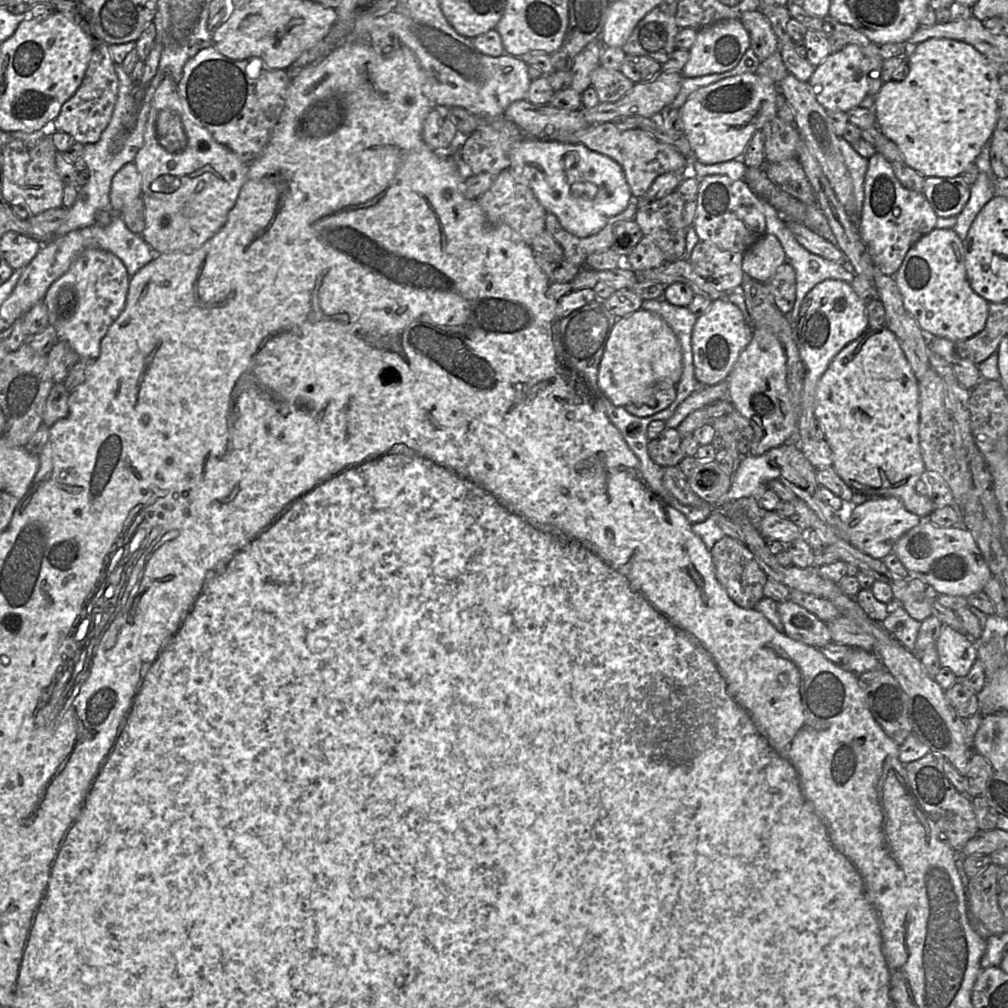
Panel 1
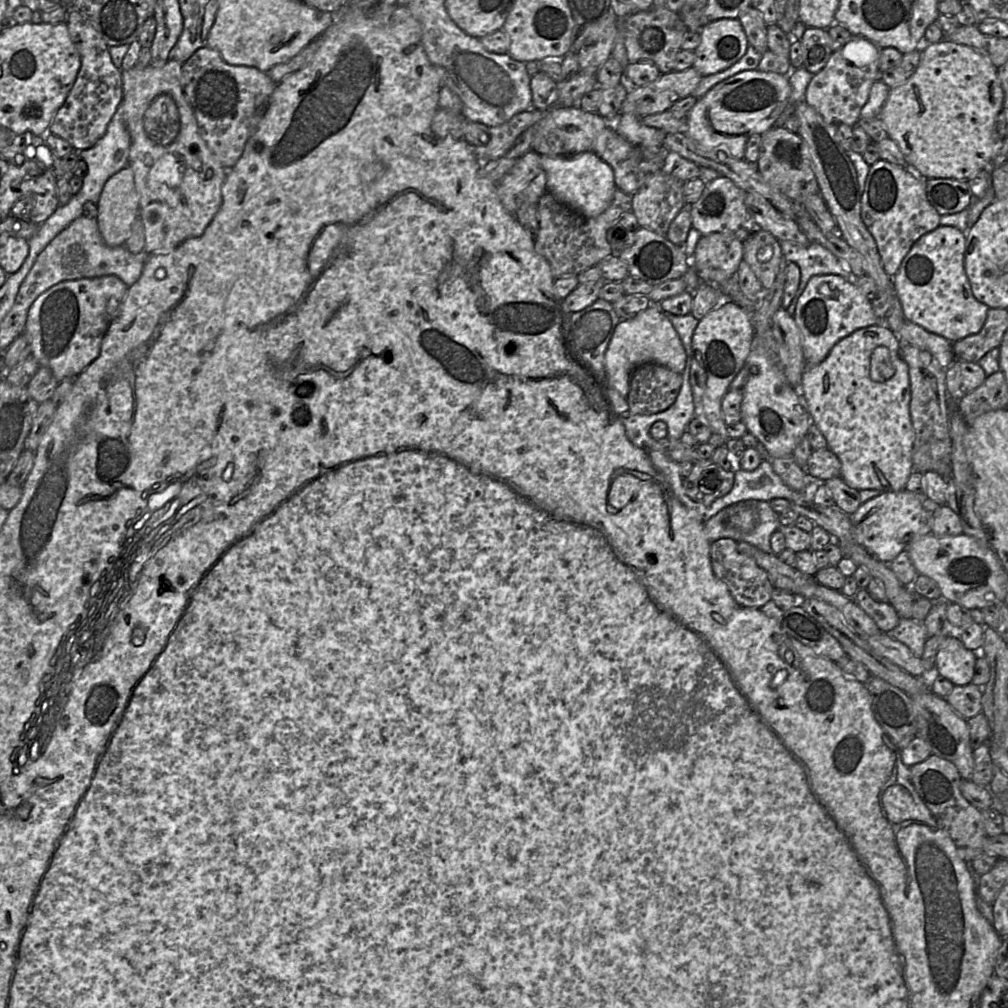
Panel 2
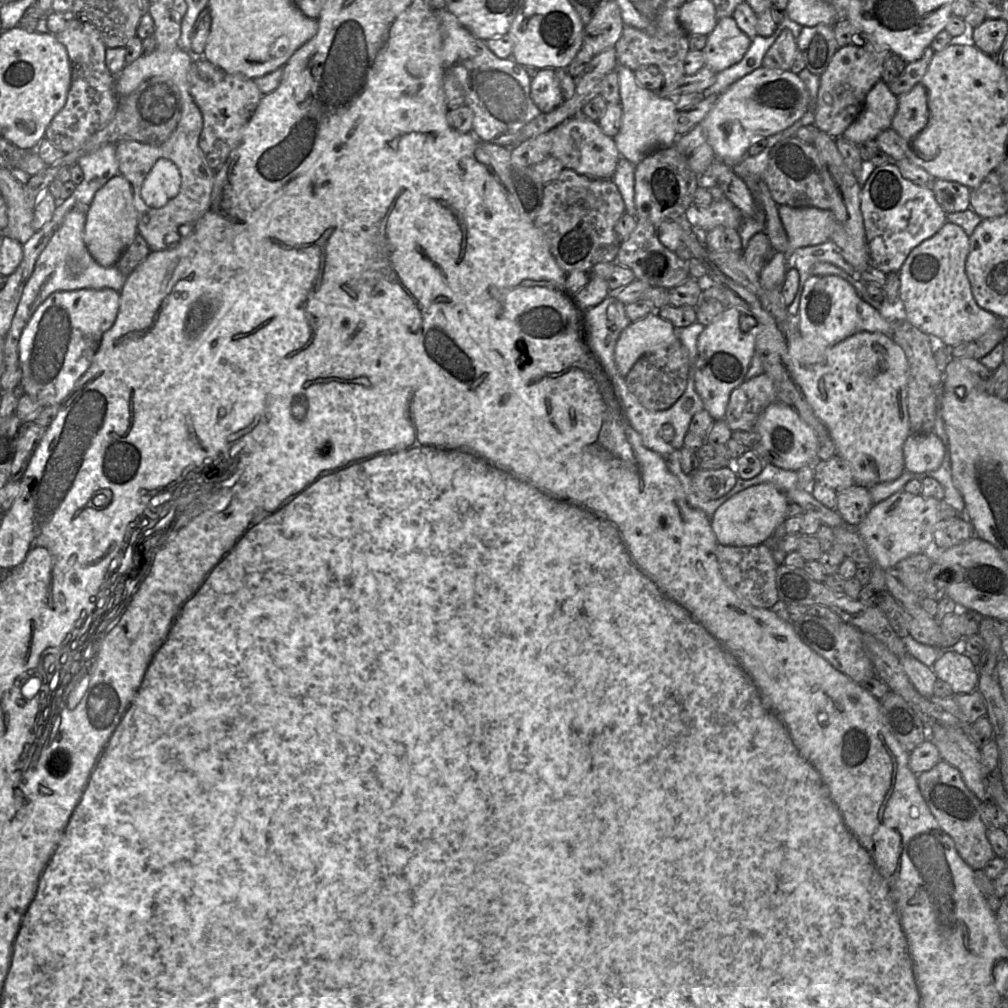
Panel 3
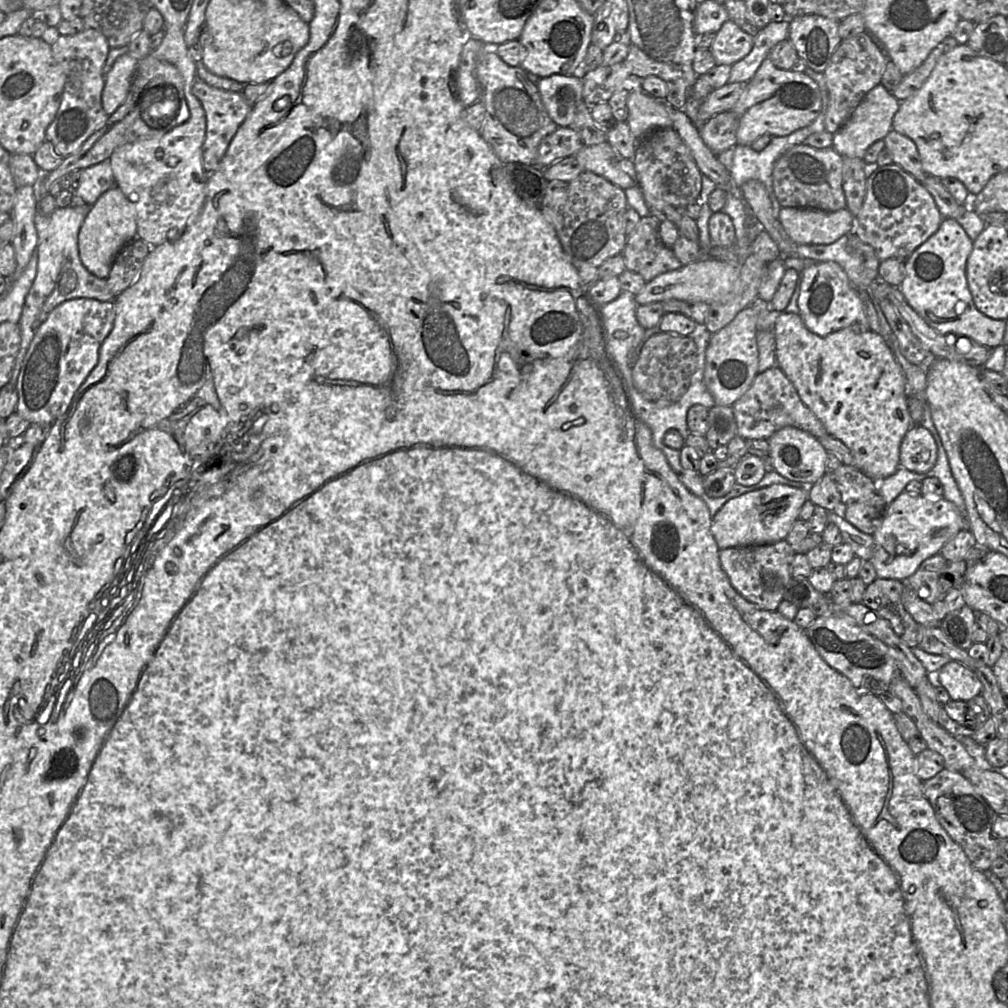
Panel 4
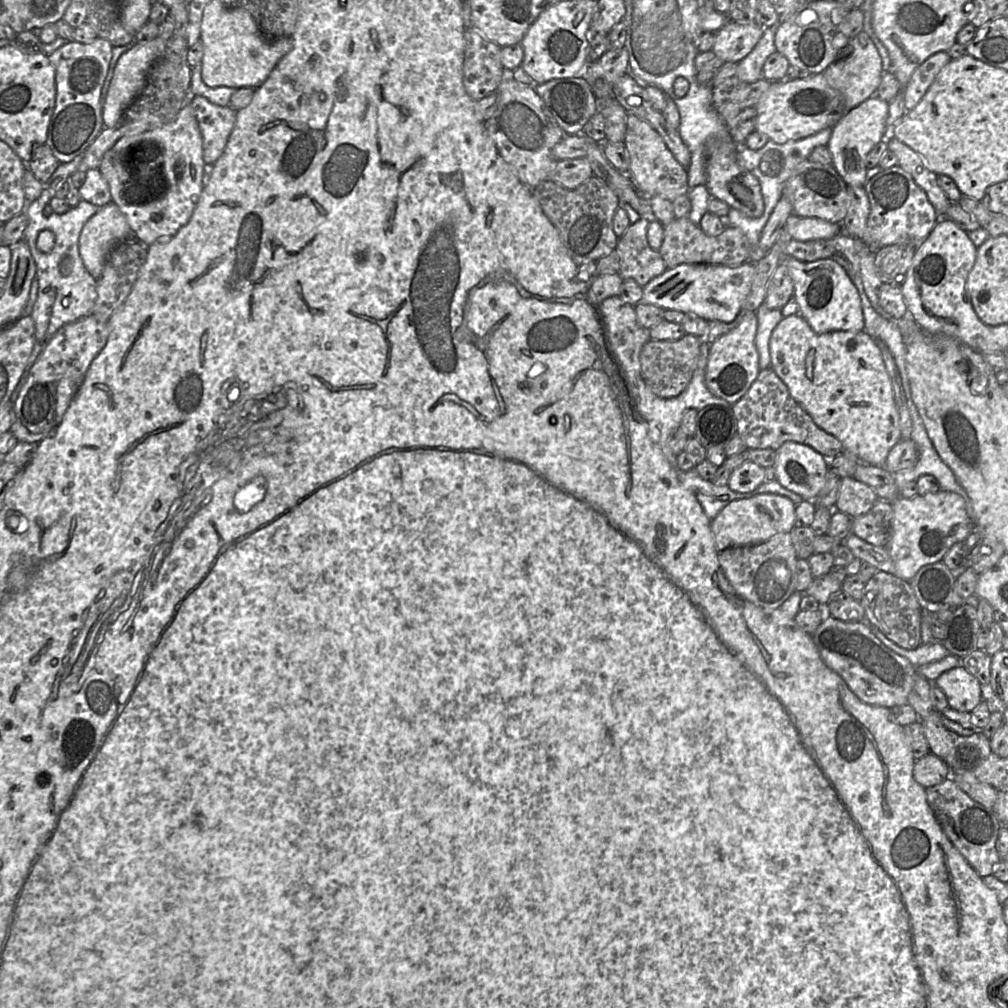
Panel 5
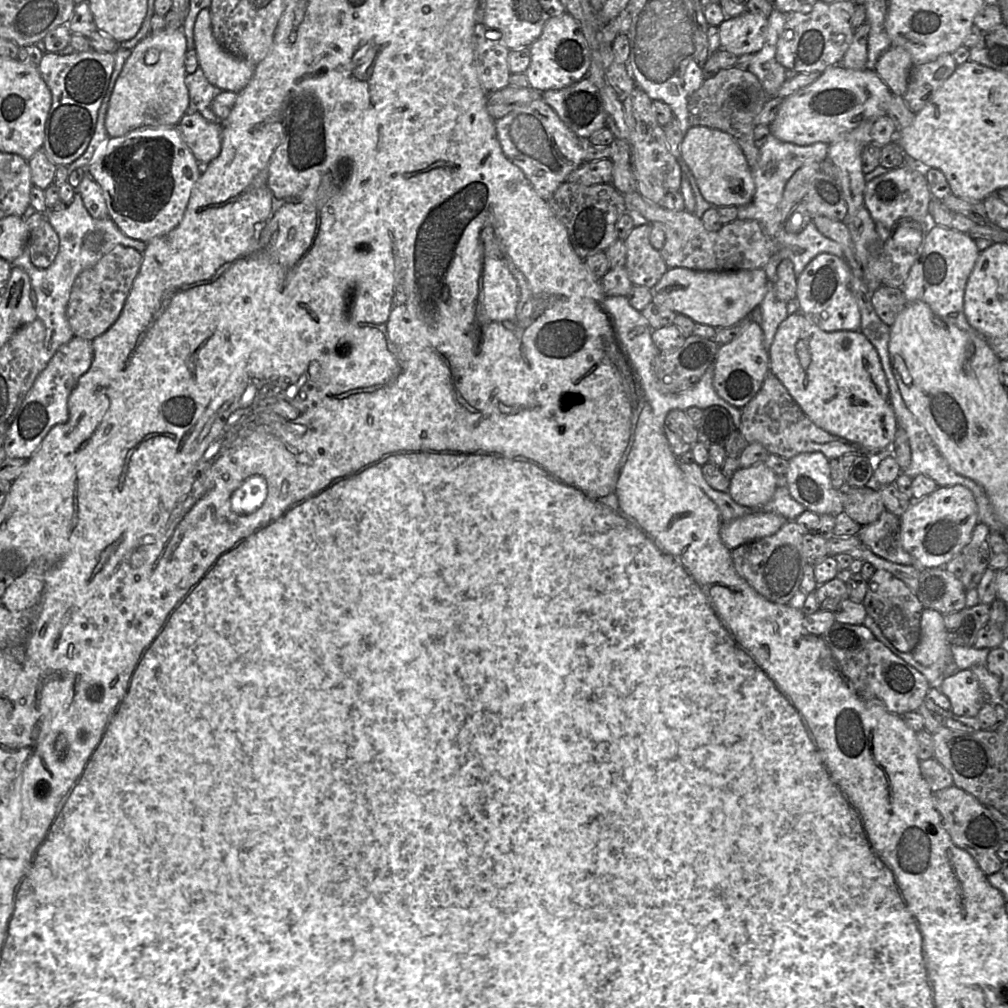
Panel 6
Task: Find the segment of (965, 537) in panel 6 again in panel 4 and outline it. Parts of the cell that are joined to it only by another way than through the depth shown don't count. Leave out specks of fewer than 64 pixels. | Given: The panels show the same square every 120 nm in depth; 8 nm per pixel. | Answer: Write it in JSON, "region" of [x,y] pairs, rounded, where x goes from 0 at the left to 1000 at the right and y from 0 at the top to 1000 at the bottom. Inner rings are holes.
{"region":[[[896,487],[881,500],[872,523],[865,530],[866,550],[862,557],[868,564],[870,573],[898,576],[908,568],[917,556],[932,550],[935,543],[956,523],[956,514],[944,498],[936,493],[921,494],[916,491],[904,491]]]}

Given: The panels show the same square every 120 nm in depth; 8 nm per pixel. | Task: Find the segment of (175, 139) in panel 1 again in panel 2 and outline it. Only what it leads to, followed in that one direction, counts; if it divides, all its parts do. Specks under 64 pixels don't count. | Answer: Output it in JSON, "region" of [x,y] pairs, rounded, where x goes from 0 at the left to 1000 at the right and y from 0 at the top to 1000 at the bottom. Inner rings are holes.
{"region":[[[169,93],[155,95],[143,113],[143,128],[153,142],[160,145],[170,143],[179,129],[176,104]]]}

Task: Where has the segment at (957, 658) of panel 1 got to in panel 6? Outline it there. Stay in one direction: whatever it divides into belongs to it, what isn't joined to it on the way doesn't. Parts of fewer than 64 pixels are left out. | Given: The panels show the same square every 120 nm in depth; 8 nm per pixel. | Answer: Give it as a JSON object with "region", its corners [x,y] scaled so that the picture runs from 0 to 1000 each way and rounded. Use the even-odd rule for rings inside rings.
{"region":[[[963,664],[949,665],[938,672],[932,685],[941,693],[945,708],[949,710],[968,711],[977,697]]]}

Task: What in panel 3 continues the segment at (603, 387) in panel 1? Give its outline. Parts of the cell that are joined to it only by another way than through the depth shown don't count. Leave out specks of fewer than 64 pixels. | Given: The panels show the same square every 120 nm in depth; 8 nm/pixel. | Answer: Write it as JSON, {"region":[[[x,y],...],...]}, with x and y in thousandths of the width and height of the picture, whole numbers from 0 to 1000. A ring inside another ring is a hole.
{"region":[[[651,309],[626,319],[615,330],[609,346],[609,357],[614,370],[620,375],[637,352],[660,345],[671,337],[674,337],[671,325],[653,313]]]}

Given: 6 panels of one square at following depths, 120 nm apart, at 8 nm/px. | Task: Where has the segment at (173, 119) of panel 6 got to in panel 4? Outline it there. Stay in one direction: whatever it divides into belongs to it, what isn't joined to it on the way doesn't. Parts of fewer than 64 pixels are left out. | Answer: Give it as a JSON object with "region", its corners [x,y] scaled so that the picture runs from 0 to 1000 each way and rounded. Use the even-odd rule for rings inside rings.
{"region":[[[125,53],[116,58],[107,72],[101,91],[101,105],[110,115],[123,101],[130,86],[138,60]]]}

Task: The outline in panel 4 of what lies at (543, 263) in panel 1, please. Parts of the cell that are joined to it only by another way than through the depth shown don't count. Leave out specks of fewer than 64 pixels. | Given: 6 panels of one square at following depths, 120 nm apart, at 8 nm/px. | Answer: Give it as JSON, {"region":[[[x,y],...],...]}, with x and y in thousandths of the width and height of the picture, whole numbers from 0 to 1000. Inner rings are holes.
{"region":[[[578,170],[566,180],[544,180],[536,208],[549,224],[557,244],[571,267],[577,264],[594,265],[601,257],[616,252],[622,233],[617,227],[617,215],[623,206],[619,188],[602,178],[584,170]]]}

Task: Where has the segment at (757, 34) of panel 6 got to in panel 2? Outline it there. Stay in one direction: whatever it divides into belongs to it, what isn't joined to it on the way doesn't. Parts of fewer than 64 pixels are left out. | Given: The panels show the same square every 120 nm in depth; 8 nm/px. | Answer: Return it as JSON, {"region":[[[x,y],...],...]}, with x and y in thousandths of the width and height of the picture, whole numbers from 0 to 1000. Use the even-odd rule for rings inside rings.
{"region":[[[716,18],[696,27],[693,31],[695,42],[688,51],[689,60],[687,66],[697,76],[721,68],[740,52],[742,39],[732,18]]]}

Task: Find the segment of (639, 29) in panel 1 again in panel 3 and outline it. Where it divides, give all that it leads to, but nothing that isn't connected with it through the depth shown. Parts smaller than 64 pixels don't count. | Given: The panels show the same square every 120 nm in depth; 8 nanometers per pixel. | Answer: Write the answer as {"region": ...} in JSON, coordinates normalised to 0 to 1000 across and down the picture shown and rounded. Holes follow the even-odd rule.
{"region":[[[619,26],[617,34],[609,46],[613,64],[624,67],[628,71],[636,66],[650,64],[656,71],[660,85],[667,85],[679,72],[679,60],[685,51],[683,37],[679,31],[674,34],[666,34],[658,37],[648,37],[637,30]]]}

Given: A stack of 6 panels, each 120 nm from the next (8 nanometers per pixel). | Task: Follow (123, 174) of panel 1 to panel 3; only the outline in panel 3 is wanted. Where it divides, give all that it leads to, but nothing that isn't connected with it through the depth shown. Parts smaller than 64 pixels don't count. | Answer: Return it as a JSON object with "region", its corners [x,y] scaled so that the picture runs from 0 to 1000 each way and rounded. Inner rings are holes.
{"region":[[[120,173],[109,178],[98,188],[85,211],[83,241],[93,258],[103,265],[116,261],[137,232],[137,211],[133,203],[132,188]]]}

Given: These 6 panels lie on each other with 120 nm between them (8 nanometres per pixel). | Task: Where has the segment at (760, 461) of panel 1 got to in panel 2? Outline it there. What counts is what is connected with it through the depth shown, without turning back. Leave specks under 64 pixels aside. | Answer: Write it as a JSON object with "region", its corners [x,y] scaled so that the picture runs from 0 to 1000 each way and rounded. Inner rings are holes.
{"region":[[[756,456],[754,461],[747,467],[740,467],[731,462],[728,463],[728,479],[725,486],[718,492],[712,493],[707,497],[710,497],[708,500],[706,499],[697,499],[694,497],[688,496],[690,501],[699,505],[696,508],[696,511],[692,513],[696,518],[701,517],[706,512],[711,510],[714,506],[721,504],[727,500],[730,500],[735,497],[740,496],[757,496],[764,497],[768,494],[779,494],[785,497],[785,499],[789,500],[803,500],[808,498],[808,491],[811,487],[812,483],[818,478],[813,476],[813,474],[808,474],[807,478],[805,478],[798,486],[790,487],[782,483],[776,475],[769,469],[766,461],[763,456]]]}

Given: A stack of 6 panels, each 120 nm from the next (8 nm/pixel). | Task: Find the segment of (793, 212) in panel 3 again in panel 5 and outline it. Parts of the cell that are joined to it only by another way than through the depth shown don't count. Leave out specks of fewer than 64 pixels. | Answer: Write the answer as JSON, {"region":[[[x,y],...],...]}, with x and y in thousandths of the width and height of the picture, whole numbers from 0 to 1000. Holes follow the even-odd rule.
{"region":[[[785,212],[779,226],[786,237],[803,239],[823,237],[835,230],[835,221],[822,220],[810,215],[797,215]]]}

